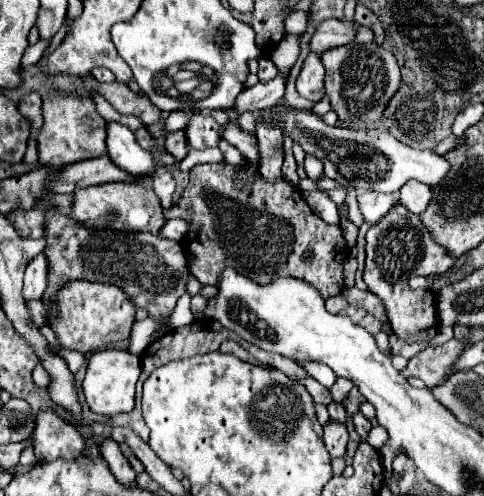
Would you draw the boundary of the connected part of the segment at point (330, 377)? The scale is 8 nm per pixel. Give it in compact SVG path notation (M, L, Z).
M303 362L301 368L305 368L305 372L307 372L311 378L315 378L317 382L321 382L321 384L327 386L327 388L331 388L331 386L335 384L335 380L337 380L337 376L335 376L333 370L329 370L329 368L323 366L323 364L317 364L317 362Z

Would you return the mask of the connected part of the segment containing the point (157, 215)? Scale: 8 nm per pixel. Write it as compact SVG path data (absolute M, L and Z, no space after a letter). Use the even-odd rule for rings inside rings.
M107 182L89 188L81 188L73 194L71 214L81 226L89 230L125 230L125 232L151 232L159 234L165 218L159 198L151 188L141 186L139 182Z

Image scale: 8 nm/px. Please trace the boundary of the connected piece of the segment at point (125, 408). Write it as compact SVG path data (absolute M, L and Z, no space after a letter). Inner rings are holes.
M97 350L89 358L87 374L83 380L83 394L85 402L91 412L99 416L115 416L121 412L131 412L135 406L135 384L141 374L141 358L133 356L131 352L125 350Z

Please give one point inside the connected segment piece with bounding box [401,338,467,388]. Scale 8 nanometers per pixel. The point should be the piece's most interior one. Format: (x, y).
(433, 365)

